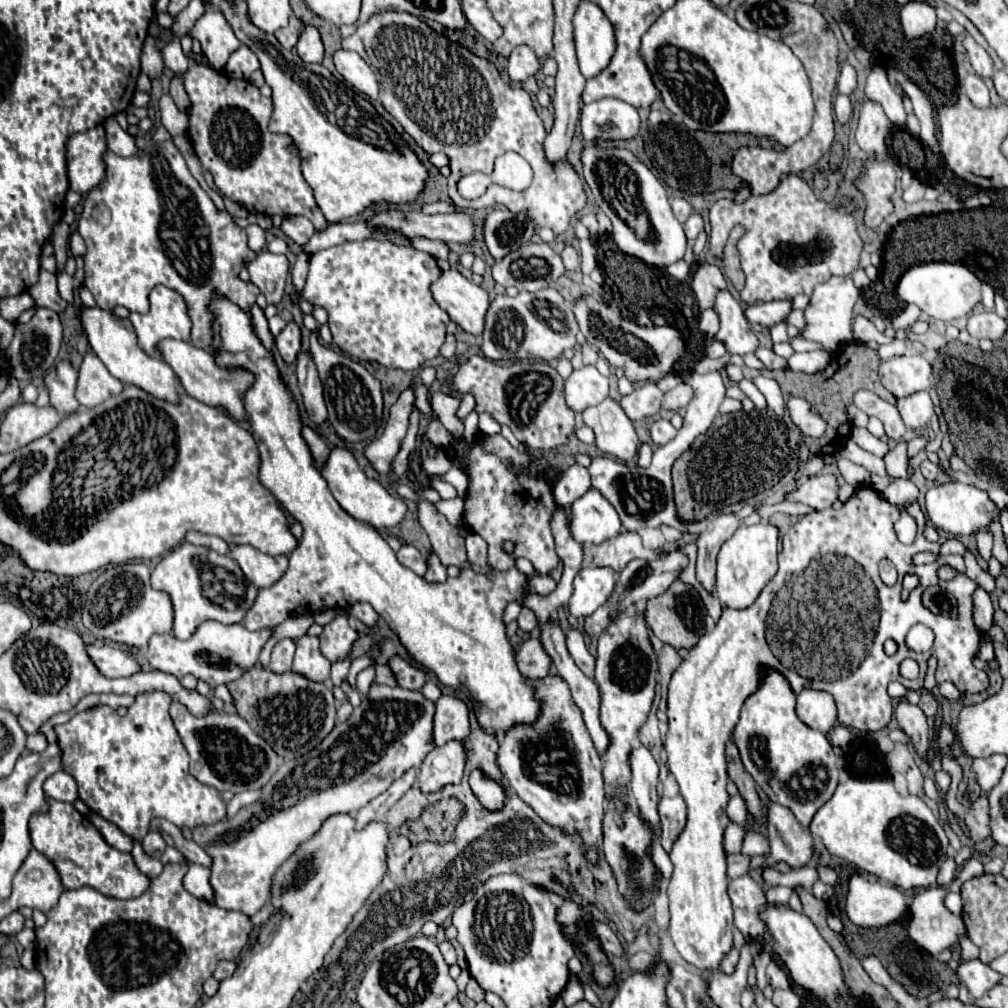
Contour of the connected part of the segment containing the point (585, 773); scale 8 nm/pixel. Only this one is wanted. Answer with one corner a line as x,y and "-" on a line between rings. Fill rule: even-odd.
547,676
543,680
533,682
539,698
543,698
543,718
535,722
535,726
515,726
515,730
509,730
505,738
501,740
499,752
497,752
497,764
507,774
511,786
515,788
517,796
525,800
533,810
553,828
559,828
563,834
579,834
585,846
585,858
591,864
599,864
601,856
597,850
597,844
603,836
603,816
605,816
605,790
603,790
603,776
601,776
601,762
597,756
597,750
591,742
591,736
587,734
587,728
583,726
583,716
579,714
579,708
575,706
571,692
567,690
567,682
559,676
-
553,750
559,750
557,764
551,762
549,754

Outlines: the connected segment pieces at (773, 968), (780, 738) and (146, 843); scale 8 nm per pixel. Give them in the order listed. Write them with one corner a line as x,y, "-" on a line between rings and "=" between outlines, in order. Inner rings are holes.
773,960
767,966
767,980
773,988
789,988
789,976
=
779,672
765,674
759,690
745,700
741,712
743,714
735,726
733,740
739,748
745,770
759,786
763,786
763,790
759,792
761,796
767,792
767,798
791,808
801,826
807,828
807,822
811,822
811,814
819,810
819,804
823,806
823,802
831,798
837,786
837,764
833,746
823,732
809,728
797,718
795,694
789,688
789,682
-
753,754
759,754
759,758
-
801,768
809,768
809,792
801,790
795,794
789,788
789,780
=
149,832
143,840
143,850
145,854
153,856
153,858
161,858
163,850
167,848
167,842
163,840
163,836
159,832

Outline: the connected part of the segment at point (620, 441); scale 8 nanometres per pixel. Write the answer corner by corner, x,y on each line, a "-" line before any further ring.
607,398
591,410
585,410
583,422
593,428
599,450
617,456
623,462
629,462
637,456
639,438
635,428
613,398

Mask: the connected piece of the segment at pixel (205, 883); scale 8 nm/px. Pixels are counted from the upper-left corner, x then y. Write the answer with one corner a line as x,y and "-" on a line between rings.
189,864
189,870
183,878
183,886
189,894
199,900
211,902
211,884
209,884
209,868
201,864

